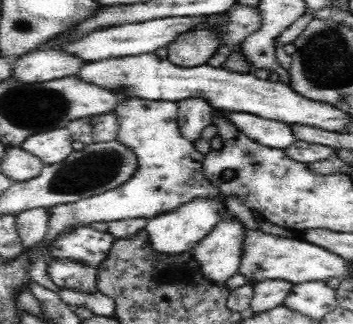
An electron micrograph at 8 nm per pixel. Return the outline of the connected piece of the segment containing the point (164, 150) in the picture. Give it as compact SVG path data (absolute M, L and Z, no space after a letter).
M134 98L124 102L115 109L115 116L119 122L116 141L127 150L134 153L136 172L112 190L102 192L96 196L80 199L72 204L61 204L50 207L48 230L44 234L44 241L33 251L36 259L30 267L29 280L56 292L58 287L52 280L46 278L46 264L49 252L45 245L54 240L68 226L90 224L90 222L112 222L112 220L126 220L130 218L146 218L169 212L172 208L186 204L192 198L202 196L218 196L220 191L202 173L204 155L197 152L190 141L182 136L178 125L178 106L173 101L154 101Z

